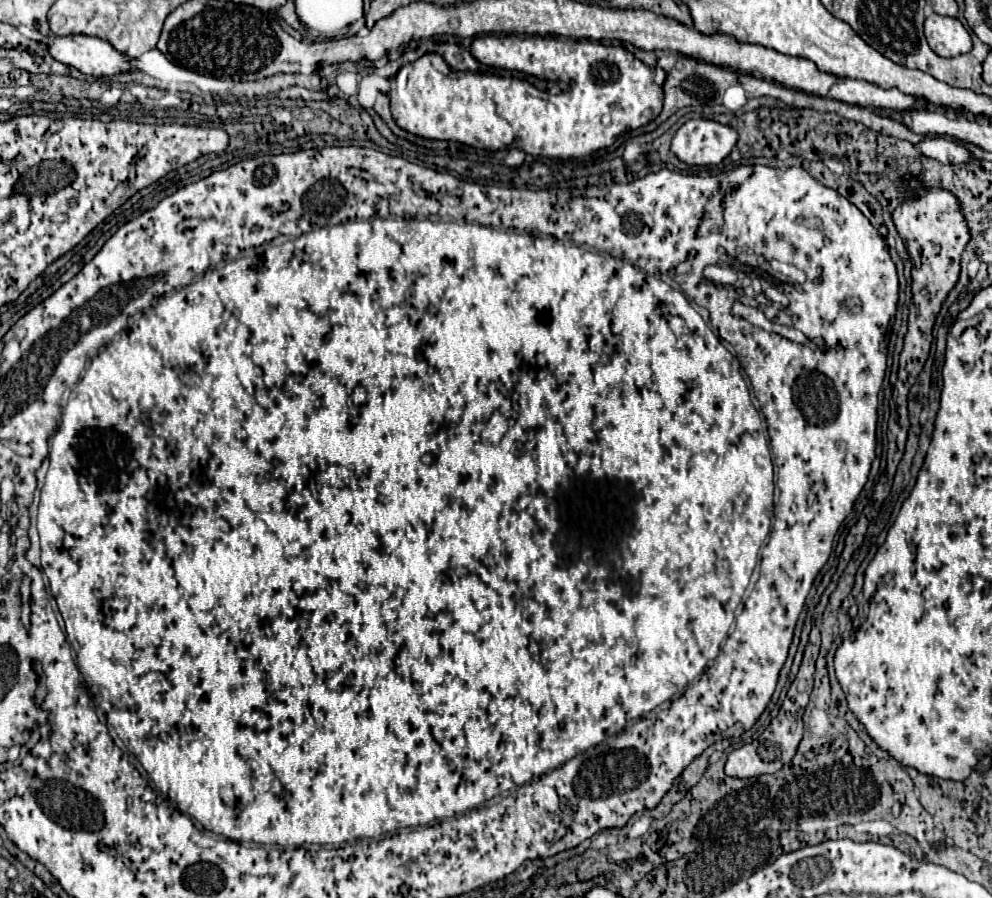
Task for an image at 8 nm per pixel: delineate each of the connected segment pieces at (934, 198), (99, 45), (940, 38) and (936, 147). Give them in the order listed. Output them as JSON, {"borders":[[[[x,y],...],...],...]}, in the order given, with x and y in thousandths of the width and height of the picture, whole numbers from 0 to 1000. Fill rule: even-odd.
{"borders":[[[[917,200],[917,207],[921,207],[923,212],[923,223],[909,227],[899,238],[905,261],[909,261],[911,267],[923,267],[927,272],[927,287],[929,287],[927,298],[919,303],[919,336],[917,336],[917,352],[915,352],[915,370],[911,374],[905,423],[901,428],[901,439],[907,439],[907,441],[915,439],[917,430],[923,425],[925,416],[931,410],[931,403],[938,392],[942,354],[948,347],[950,336],[954,334],[954,327],[962,321],[966,312],[968,283],[978,267],[974,245],[968,236],[968,229],[962,216],[946,212],[946,209],[931,212],[927,209],[927,205],[923,205],[923,200]]],[[[79,38],[67,42],[52,42],[48,56],[58,69],[95,87],[107,87],[137,78],[137,73],[127,60],[119,58],[111,47],[97,40]]],[[[938,16],[931,24],[931,38],[946,62],[960,65],[980,56],[980,42],[966,20]]],[[[931,154],[923,160],[923,167],[933,176],[946,178],[948,183],[970,183],[982,178],[968,158],[956,154]]]]}

